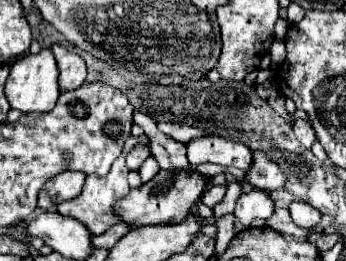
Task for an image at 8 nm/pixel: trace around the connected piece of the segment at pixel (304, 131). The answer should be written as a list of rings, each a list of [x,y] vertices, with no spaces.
[[[297,119],[297,121],[293,123],[293,133],[297,135],[299,143],[301,143],[305,149],[311,149],[311,145],[315,143],[315,133],[313,133],[311,125],[309,125],[307,121],[303,121],[303,119]]]

